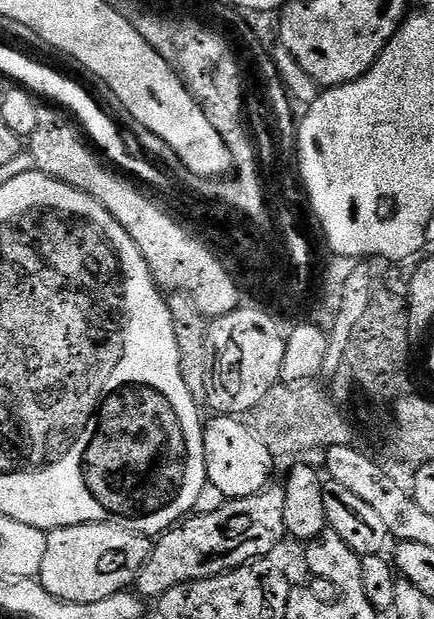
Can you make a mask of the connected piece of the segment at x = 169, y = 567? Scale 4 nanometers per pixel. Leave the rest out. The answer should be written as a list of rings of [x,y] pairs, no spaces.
[[[269,483],[258,494],[241,500],[221,503],[221,508],[213,512],[204,512],[201,516],[192,514],[183,522],[171,527],[151,545],[148,560],[140,568],[134,581],[134,588],[141,597],[159,598],[174,586],[182,582],[194,582],[202,578],[214,578],[223,572],[234,570],[252,560],[262,560],[273,555],[272,551],[286,540],[284,530],[284,490],[279,483]]]

